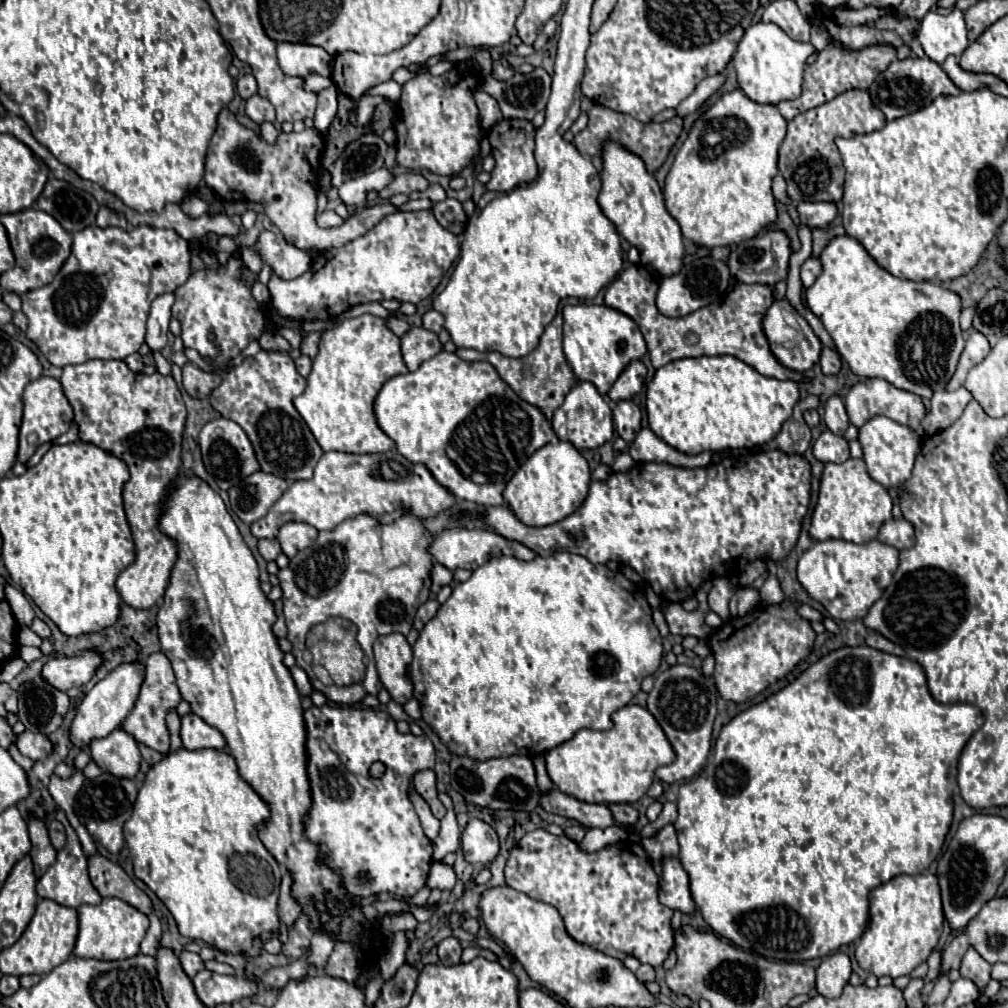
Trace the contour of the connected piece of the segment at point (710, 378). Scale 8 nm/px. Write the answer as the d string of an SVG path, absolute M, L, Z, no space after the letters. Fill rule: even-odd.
M700 356L674 360L656 370L654 380L646 388L646 412L652 432L684 454L720 452L726 448L758 448L770 442L790 418L798 402L798 384L792 380L776 380L758 374L746 362L734 356Z

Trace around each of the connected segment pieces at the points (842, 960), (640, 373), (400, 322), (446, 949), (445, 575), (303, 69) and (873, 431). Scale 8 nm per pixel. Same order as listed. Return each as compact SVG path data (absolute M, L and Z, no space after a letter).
M834 952L822 960L816 970L816 988L826 998L838 998L850 980L852 964L844 952Z
M642 360L630 362L624 368L624 372L618 376L618 380L614 382L612 390L608 392L610 400L618 402L618 400L630 400L630 398L634 398L642 390L644 378L646 378L646 366L642 364Z
M390 314L388 318L386 318L386 326L396 334L396 336L402 336L402 334L406 334L408 332L408 328L410 328L410 324L404 320L404 318L400 318L400 316L394 316L394 314Z
M446 938L438 944L438 958L442 964L446 964L446 966L458 964L460 956L462 956L462 946L456 938Z
M434 562L432 568L430 568L430 578L432 578L432 588L430 590L432 590L432 594L436 594L442 586L452 582L452 572L446 570L444 566L438 566L438 562Z
M278 44L278 64L286 76L306 76L306 74L320 74L330 78L332 56L310 44Z
M874 416L866 424L858 428L858 442L864 452L864 462L868 466L868 474L880 482L886 488L898 488L902 482L906 482L912 474L914 458L920 450L920 436L908 428L902 426L886 416Z

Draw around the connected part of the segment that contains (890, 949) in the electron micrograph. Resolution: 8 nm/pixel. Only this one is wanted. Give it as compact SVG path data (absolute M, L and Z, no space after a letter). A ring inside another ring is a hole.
M900 874L874 888L870 900L870 924L856 942L856 960L866 972L880 976L908 976L918 964L926 962L938 946L944 926L940 886L934 874Z

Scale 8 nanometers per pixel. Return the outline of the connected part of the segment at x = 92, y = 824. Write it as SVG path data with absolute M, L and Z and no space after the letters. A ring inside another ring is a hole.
M102 772L98 778L86 780L82 784L82 788L76 796L76 802L74 802L74 812L98 844L102 844L108 852L118 854L124 846L122 824L130 818L136 796L138 796L138 786L132 778L118 778L108 772Z

